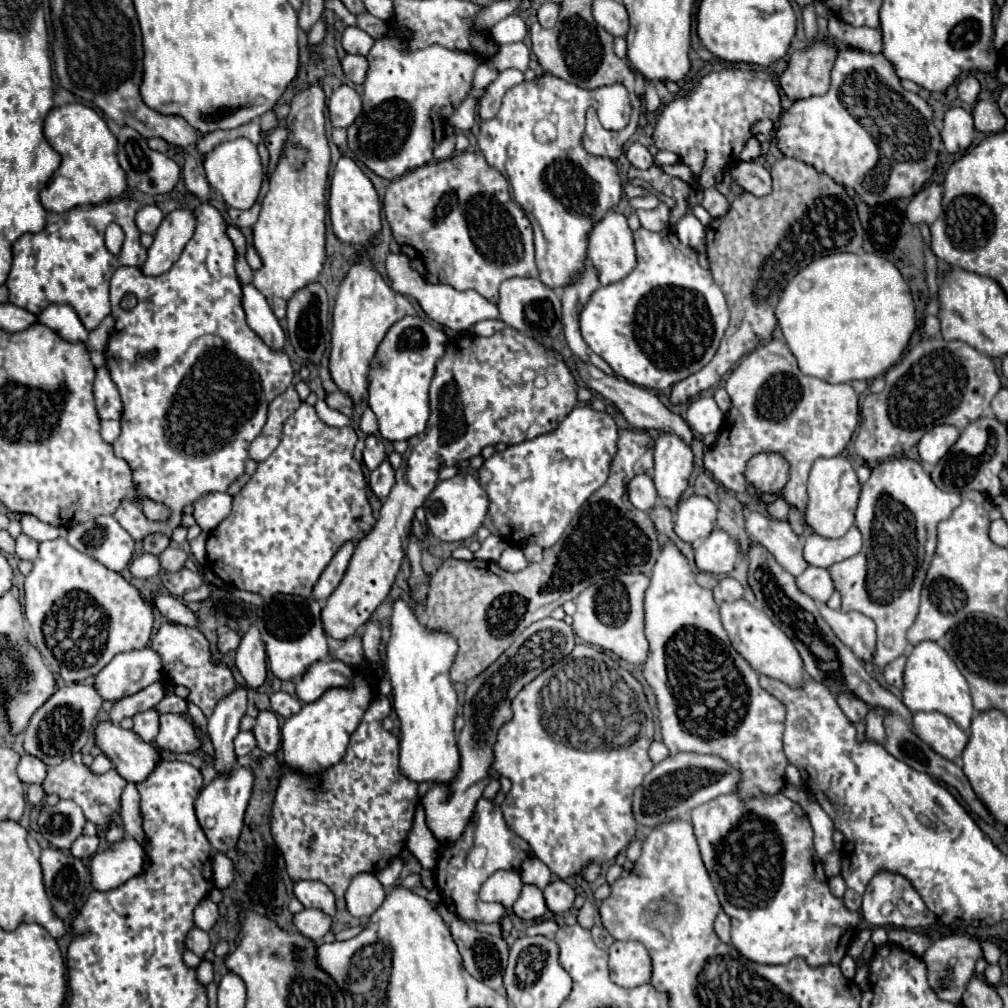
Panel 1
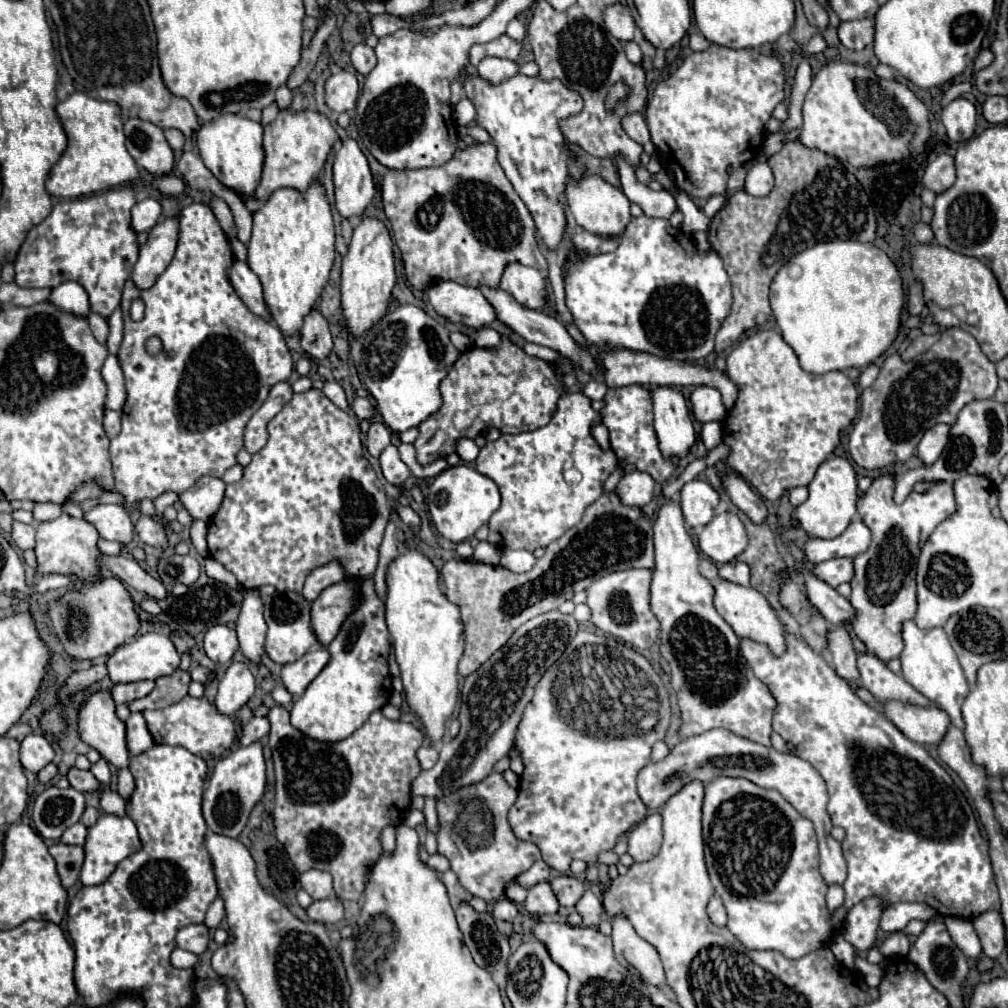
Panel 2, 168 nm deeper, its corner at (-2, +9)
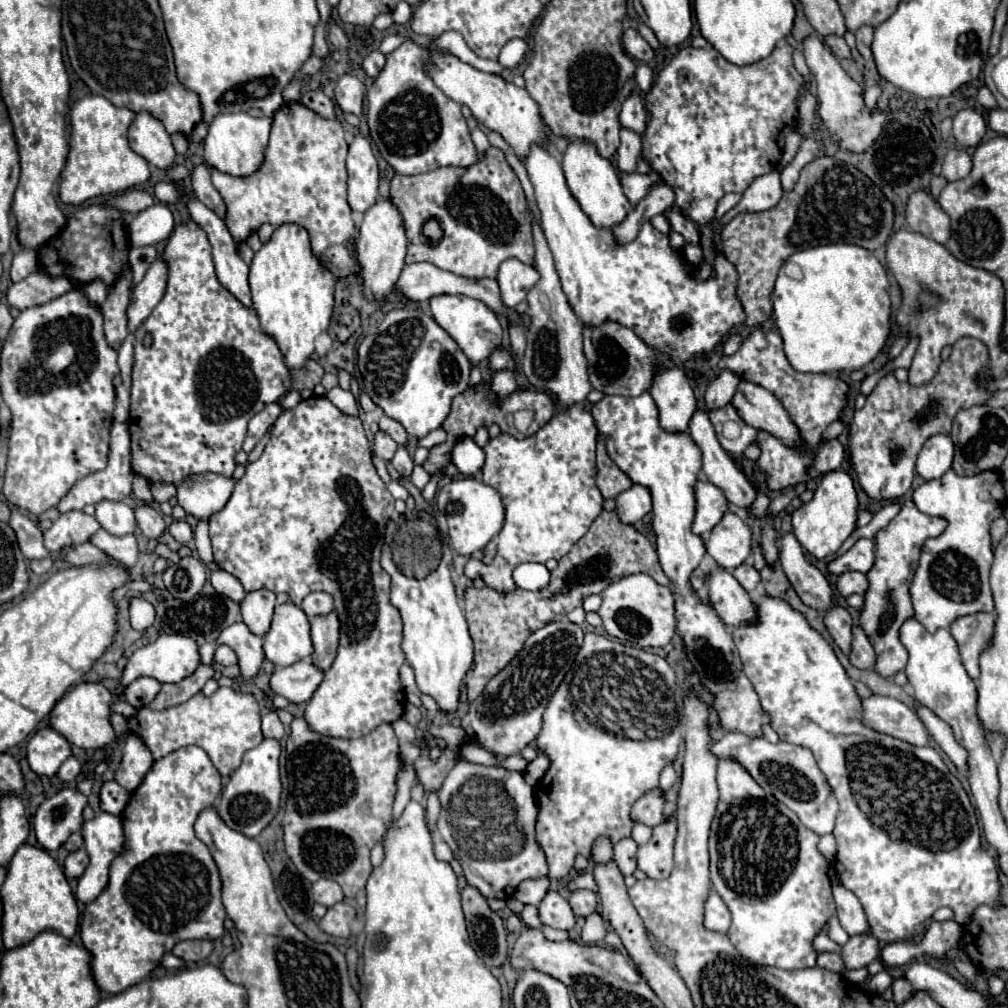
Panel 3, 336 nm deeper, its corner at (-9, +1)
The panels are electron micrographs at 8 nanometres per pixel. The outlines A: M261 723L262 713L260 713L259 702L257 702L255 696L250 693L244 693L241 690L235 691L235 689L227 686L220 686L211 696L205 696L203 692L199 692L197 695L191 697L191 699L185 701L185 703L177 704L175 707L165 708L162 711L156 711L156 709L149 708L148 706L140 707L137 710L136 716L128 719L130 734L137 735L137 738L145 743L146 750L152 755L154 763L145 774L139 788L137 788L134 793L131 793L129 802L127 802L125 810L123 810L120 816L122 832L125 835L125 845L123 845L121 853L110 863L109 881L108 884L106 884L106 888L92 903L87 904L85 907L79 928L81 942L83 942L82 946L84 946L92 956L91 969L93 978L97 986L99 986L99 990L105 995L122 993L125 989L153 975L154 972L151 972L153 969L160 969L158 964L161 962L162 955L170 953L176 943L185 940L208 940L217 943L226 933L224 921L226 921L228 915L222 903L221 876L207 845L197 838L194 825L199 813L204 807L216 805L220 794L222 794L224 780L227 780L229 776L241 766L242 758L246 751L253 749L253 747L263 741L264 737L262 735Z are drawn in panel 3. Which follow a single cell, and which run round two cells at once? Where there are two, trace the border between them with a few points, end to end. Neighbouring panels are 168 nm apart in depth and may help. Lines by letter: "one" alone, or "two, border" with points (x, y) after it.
A: two, border (154, 760), (182, 746), (197, 745), (209, 757), (223, 780)

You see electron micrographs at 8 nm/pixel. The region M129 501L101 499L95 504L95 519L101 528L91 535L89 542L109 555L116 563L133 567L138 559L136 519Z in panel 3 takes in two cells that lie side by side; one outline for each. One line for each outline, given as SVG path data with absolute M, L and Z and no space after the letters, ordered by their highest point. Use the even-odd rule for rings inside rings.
M101 499L95 504L95 519L111 535L121 537L137 533L136 519L133 505L129 501L113 501Z
M100 528L91 535L89 542L109 555L116 563L130 568L136 564L140 552L140 548L137 549L137 541L135 541L137 536L137 533L134 533L117 537L108 533L106 529Z

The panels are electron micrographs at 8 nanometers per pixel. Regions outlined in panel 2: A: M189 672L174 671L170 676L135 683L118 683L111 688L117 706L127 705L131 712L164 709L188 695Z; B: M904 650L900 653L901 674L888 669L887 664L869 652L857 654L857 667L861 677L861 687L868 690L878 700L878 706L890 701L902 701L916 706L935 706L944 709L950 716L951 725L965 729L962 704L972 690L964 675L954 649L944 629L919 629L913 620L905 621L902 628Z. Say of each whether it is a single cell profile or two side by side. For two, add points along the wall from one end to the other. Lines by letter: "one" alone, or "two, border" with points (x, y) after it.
A: two, border (155, 680), (153, 688), (147, 694), (136, 698), (127, 705)
B: two, border (901, 674), (916, 690), (933, 703)

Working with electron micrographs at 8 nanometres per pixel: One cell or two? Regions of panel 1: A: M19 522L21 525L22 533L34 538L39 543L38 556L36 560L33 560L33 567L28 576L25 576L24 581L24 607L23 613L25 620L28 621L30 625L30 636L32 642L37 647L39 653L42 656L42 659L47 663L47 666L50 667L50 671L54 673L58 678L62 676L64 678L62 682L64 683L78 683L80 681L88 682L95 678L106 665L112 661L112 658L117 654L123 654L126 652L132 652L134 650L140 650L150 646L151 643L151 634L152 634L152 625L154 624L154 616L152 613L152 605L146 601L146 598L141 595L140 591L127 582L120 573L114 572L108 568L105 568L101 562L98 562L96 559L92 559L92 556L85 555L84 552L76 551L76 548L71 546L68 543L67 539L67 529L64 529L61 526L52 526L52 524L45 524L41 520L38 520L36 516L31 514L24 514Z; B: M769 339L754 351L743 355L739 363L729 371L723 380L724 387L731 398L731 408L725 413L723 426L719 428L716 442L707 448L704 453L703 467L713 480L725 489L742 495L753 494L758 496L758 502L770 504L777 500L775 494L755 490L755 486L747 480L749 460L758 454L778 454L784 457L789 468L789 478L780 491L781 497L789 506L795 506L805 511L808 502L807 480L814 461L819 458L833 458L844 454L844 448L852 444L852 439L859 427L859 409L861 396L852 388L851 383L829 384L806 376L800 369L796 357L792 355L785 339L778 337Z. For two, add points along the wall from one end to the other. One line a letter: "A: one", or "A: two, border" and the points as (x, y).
A: two, border (66, 537), (58, 536), (39, 543)
B: one

